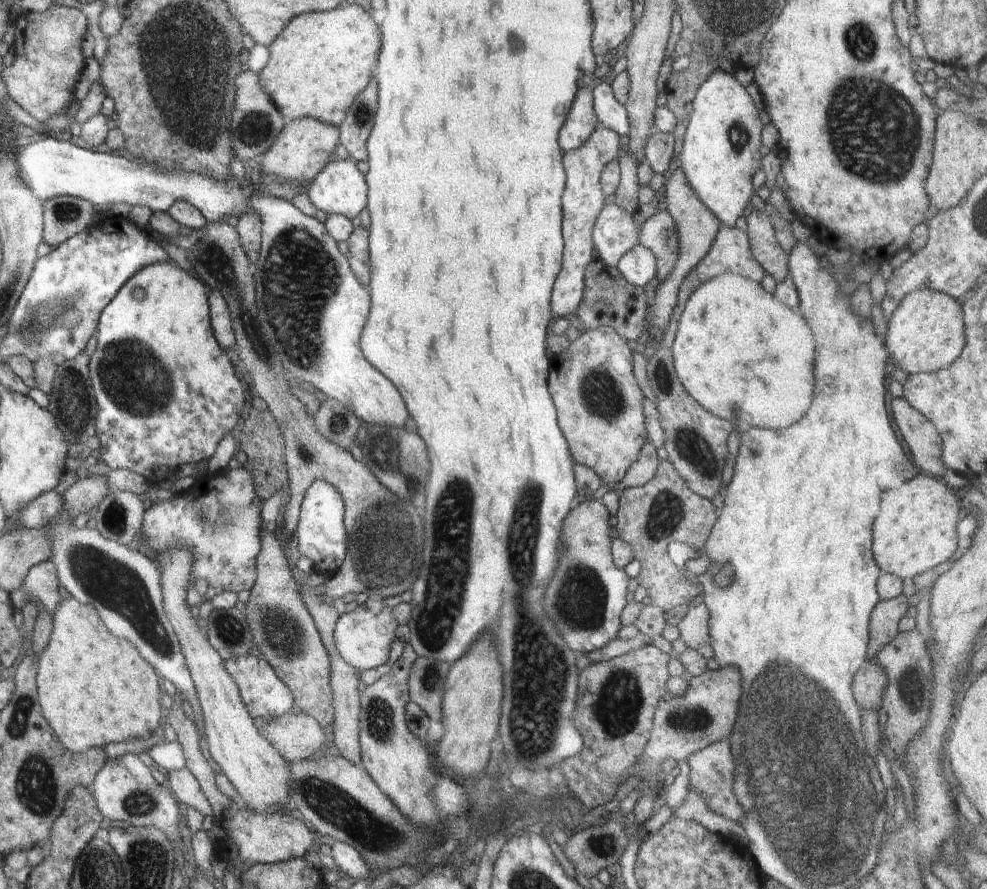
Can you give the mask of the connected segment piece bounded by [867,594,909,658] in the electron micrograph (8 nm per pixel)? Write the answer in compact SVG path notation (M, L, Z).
M903 594L890 600L879 599L869 620L868 658L874 657L899 633L898 624L908 608L908 598Z

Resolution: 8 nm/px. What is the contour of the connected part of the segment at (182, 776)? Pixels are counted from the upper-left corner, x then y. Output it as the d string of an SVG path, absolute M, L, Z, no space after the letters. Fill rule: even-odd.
M187 768L168 773L168 786L177 801L198 810L203 817L212 814L211 804L204 796L194 775Z

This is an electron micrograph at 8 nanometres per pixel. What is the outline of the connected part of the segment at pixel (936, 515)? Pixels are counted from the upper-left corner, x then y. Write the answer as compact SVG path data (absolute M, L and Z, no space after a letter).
M918 472L898 490L882 494L880 516L874 520L872 556L882 573L905 578L914 578L949 560L956 552L957 524L960 502L951 488L941 479Z

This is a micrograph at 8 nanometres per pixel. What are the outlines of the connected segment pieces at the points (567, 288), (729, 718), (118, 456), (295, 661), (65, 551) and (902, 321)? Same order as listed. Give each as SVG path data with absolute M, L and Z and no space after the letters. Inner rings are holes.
M598 124L597 129L584 144L576 150L566 152L562 158L566 170L566 188L562 194L562 212L564 212L562 234L566 244L564 244L562 270L552 288L552 312L556 316L572 316L582 302L586 266L594 259L595 248L592 240L594 222L608 200L600 188L600 173L608 162L618 158L618 150L620 150L620 135Z
M736 667L707 669L704 674L691 678L684 696L667 692L656 706L650 740L644 746L642 756L636 760L635 774L640 774L644 783L650 785L658 778L664 760L686 760L690 754L730 738L738 716L740 680L740 670Z
M175 261L154 262L154 264L146 264L146 267L142 268L142 272L138 272L138 276L134 276L134 280L130 280L130 284L126 284L126 288L122 288L122 292L117 292L118 300L114 300L114 304L110 304L110 308L106 308L106 312L102 312L102 324L98 324L97 328L96 350L89 357L89 374L98 406L96 435L100 441L100 450L96 454L111 469L128 469L141 474L148 483L159 484L161 478L179 474L180 468L184 464L207 462L214 456L220 439L226 434L230 434L236 426L249 395L234 373L232 363L226 355L227 351L220 348L220 344L214 336L207 291L208 287L201 279L198 279L196 275L194 277L187 273ZM136 288L140 288L144 292L144 296L139 300L134 296Z
M263 522L260 552L256 556L257 577L245 604L245 617L260 654L276 676L291 689L295 709L316 719L324 730L334 724L330 657L274 531L275 526Z
M55 490L46 491L37 496L32 502L28 502L26 506L22 506L18 510L13 523L29 529L46 528L46 526L50 528L50 533L53 535L50 560L56 568L59 585L62 588L66 588L66 592L70 592L71 596L81 601L82 604L92 604L101 614L106 628L114 636L130 640L138 648L141 656L154 666L154 670L160 676L161 681L164 679L170 680L177 690L187 695L188 698L191 697L191 706L194 710L199 710L196 688L194 688L192 677L182 654L181 644L163 607L161 578L159 569L155 567L154 561L144 555L144 553L140 553L135 546L127 547L117 542L110 542L98 532L98 529L92 530L88 526L76 526L74 524L75 519L70 518L66 510L62 510L64 504L63 495L58 494Z
M930 289L906 294L887 323L885 348L896 367L907 375L950 366L965 345L963 310L955 298Z

